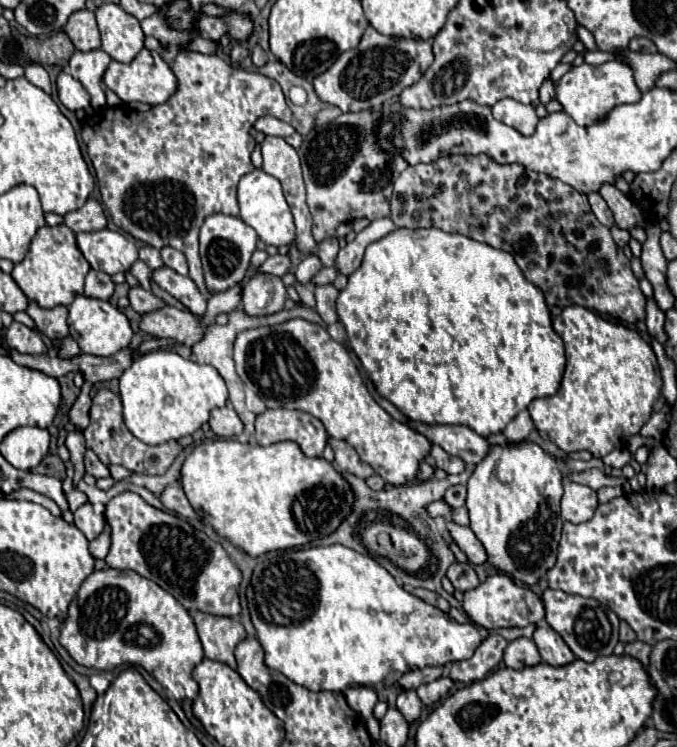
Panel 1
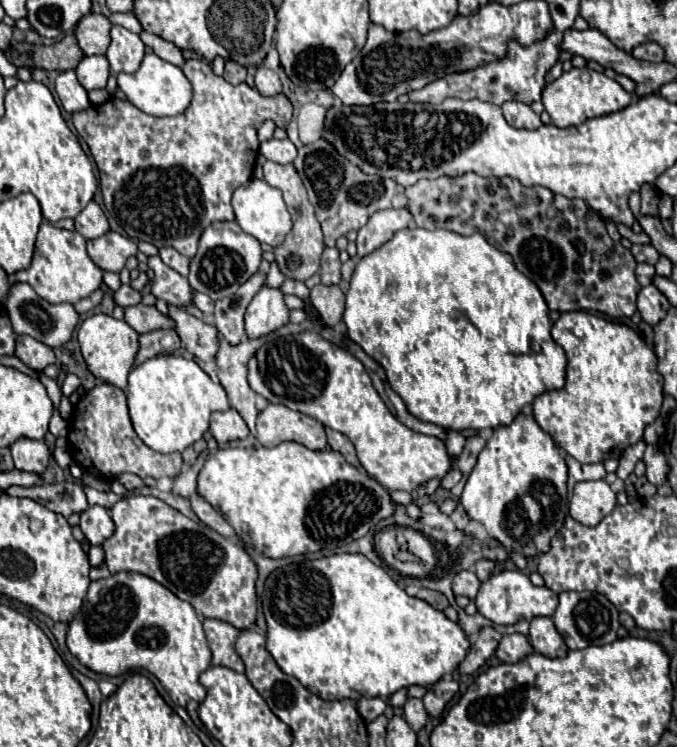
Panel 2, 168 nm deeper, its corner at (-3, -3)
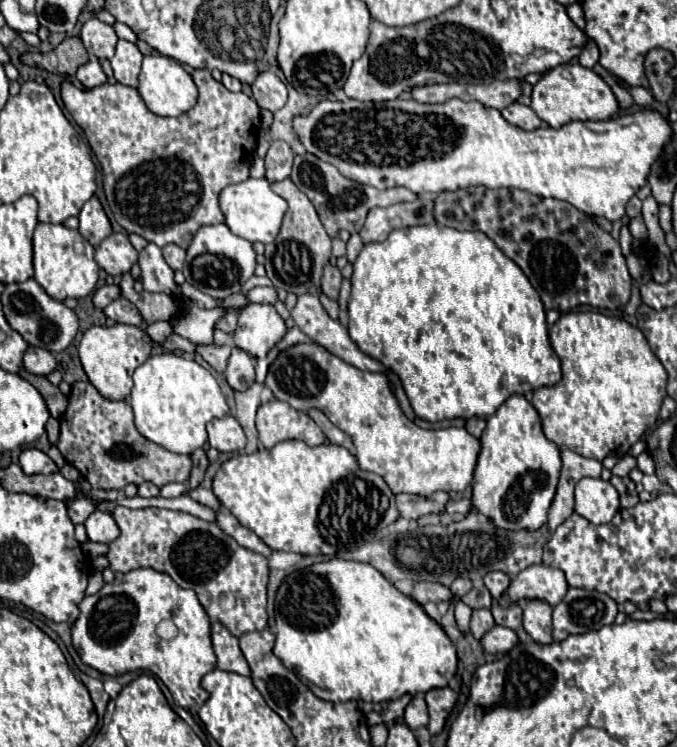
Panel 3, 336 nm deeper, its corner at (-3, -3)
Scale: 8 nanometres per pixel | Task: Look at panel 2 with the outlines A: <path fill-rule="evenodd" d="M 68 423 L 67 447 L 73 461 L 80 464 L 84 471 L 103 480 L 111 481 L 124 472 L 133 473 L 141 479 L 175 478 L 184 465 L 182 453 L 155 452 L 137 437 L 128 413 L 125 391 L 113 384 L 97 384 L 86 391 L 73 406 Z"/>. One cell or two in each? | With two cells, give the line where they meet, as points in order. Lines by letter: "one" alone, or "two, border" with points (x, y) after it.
A: one

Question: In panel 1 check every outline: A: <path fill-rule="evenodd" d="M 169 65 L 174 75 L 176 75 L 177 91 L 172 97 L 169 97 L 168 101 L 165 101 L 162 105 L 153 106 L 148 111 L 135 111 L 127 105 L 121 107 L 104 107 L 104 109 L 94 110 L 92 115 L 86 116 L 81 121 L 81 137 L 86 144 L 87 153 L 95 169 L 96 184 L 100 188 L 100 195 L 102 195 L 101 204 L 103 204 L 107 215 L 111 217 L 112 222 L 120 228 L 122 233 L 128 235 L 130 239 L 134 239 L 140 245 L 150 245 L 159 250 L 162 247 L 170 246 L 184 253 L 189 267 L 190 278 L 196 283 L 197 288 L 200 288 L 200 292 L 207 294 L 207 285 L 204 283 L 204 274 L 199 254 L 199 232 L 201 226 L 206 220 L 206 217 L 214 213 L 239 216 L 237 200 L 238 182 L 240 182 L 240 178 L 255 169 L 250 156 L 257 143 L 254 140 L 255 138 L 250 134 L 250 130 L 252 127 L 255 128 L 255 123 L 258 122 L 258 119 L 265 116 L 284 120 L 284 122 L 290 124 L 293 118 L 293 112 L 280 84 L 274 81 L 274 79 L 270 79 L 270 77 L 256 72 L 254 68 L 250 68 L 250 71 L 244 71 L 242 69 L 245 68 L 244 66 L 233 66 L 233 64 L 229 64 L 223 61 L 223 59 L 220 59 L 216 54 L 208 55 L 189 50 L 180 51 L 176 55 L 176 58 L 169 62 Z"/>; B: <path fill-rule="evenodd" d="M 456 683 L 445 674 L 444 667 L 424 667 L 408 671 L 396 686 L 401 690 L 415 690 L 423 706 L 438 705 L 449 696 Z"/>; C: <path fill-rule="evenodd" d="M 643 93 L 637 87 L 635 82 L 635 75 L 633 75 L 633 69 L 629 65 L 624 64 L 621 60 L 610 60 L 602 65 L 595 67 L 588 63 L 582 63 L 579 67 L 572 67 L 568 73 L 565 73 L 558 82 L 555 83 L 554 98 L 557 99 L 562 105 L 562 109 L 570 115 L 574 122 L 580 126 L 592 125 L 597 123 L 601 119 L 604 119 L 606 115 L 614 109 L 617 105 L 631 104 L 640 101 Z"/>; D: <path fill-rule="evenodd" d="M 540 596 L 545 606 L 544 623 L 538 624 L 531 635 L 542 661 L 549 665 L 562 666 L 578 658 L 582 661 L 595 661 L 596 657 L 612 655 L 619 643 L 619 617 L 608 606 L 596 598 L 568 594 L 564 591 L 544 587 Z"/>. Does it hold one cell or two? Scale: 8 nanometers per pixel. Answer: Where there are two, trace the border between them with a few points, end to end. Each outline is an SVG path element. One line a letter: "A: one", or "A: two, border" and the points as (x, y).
A: one
B: two, border (445, 674), (430, 682), (420, 684), (414, 689)
C: one
D: two, border (544, 623), (547, 623), (561, 637), (577, 657)

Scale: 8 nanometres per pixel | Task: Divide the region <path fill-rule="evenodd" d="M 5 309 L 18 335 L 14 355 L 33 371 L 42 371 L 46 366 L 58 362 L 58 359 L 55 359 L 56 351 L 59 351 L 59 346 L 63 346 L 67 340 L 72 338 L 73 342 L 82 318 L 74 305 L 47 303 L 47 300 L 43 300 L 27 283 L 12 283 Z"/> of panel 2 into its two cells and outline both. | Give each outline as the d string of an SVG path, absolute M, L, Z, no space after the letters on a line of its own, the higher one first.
M12 283L5 309L17 335L32 336L55 351L59 351L59 346L63 346L67 340L72 338L73 342L75 331L82 318L74 305L47 303L47 300L43 300L27 283Z
M27 334L16 336L16 347L14 355L33 371L42 371L46 366L57 363L55 359L57 352L50 346L35 340Z

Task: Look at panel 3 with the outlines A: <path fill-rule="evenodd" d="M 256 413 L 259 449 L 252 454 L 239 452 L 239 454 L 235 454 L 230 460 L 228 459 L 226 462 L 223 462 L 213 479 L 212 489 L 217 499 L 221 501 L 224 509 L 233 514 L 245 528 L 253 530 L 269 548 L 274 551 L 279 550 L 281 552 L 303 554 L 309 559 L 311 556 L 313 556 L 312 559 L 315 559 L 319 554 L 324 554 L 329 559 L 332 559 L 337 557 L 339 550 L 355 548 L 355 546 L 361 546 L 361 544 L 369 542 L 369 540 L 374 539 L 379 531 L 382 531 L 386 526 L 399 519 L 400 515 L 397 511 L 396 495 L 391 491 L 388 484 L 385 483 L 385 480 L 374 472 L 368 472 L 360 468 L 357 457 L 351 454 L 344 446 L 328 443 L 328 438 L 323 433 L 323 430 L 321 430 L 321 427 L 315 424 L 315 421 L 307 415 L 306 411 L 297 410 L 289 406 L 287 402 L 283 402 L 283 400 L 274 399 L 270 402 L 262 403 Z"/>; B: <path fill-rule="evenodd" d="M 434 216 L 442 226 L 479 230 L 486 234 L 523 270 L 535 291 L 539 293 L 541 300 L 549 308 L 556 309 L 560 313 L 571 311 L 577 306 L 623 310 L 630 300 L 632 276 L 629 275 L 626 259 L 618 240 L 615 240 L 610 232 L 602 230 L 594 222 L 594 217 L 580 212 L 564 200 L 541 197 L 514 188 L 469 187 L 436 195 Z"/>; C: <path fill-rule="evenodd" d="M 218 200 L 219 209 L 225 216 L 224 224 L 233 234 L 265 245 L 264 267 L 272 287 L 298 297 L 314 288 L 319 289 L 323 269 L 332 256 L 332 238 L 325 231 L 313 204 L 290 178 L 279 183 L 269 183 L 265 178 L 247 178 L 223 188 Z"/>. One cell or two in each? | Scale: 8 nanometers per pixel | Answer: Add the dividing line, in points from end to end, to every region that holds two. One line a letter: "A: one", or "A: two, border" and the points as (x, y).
A: two, border (327, 443), (308, 445), (301, 439), (284, 439), (275, 443), (270, 448), (259, 446)
B: one
C: two, border (270, 183), (270, 187), (286, 201), (287, 206), (276, 236), (270, 243), (265, 245)

